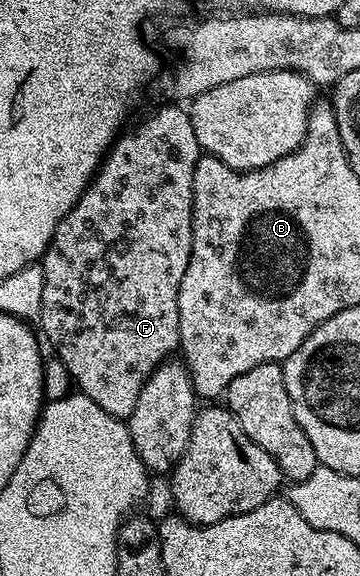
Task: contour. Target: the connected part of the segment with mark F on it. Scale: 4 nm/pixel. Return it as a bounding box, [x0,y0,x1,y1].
[37,107,201,417]

